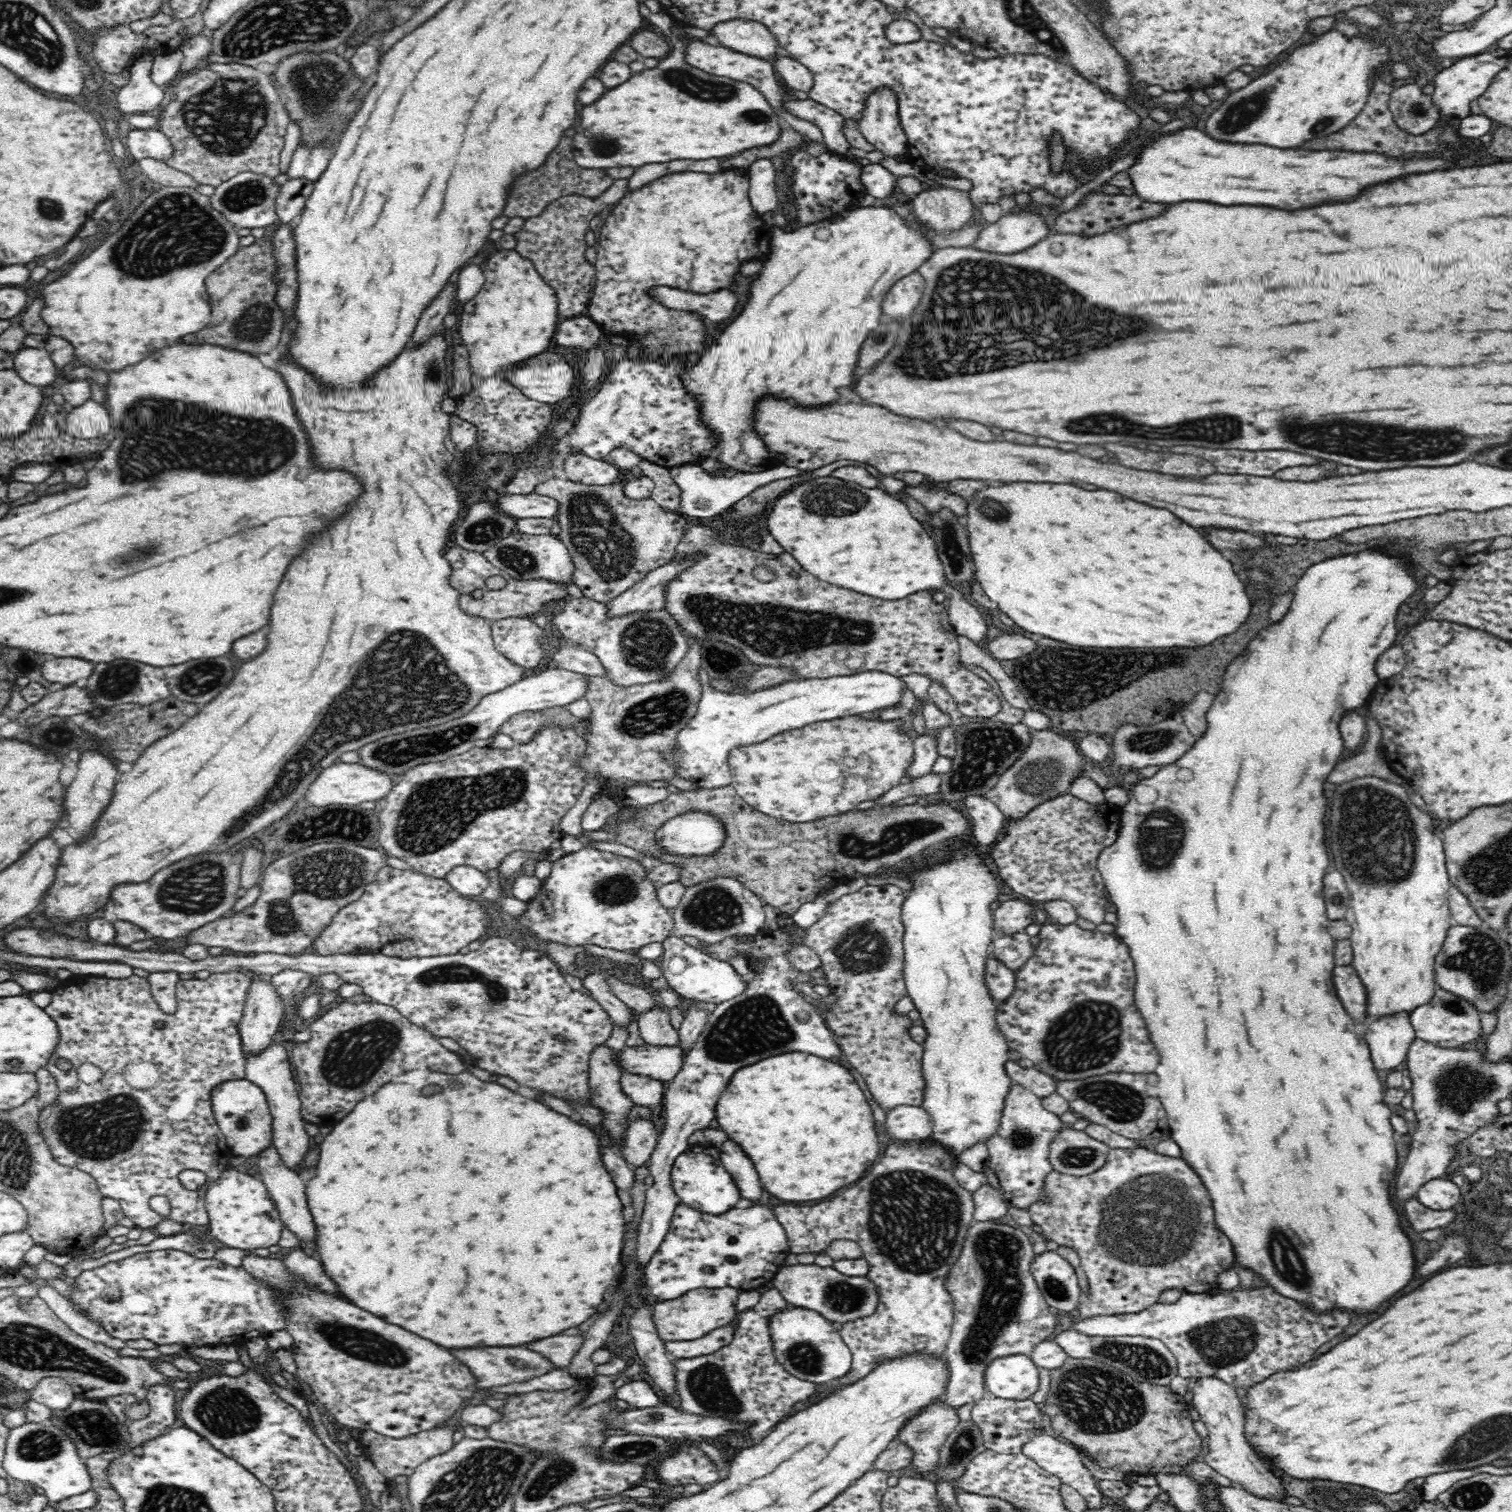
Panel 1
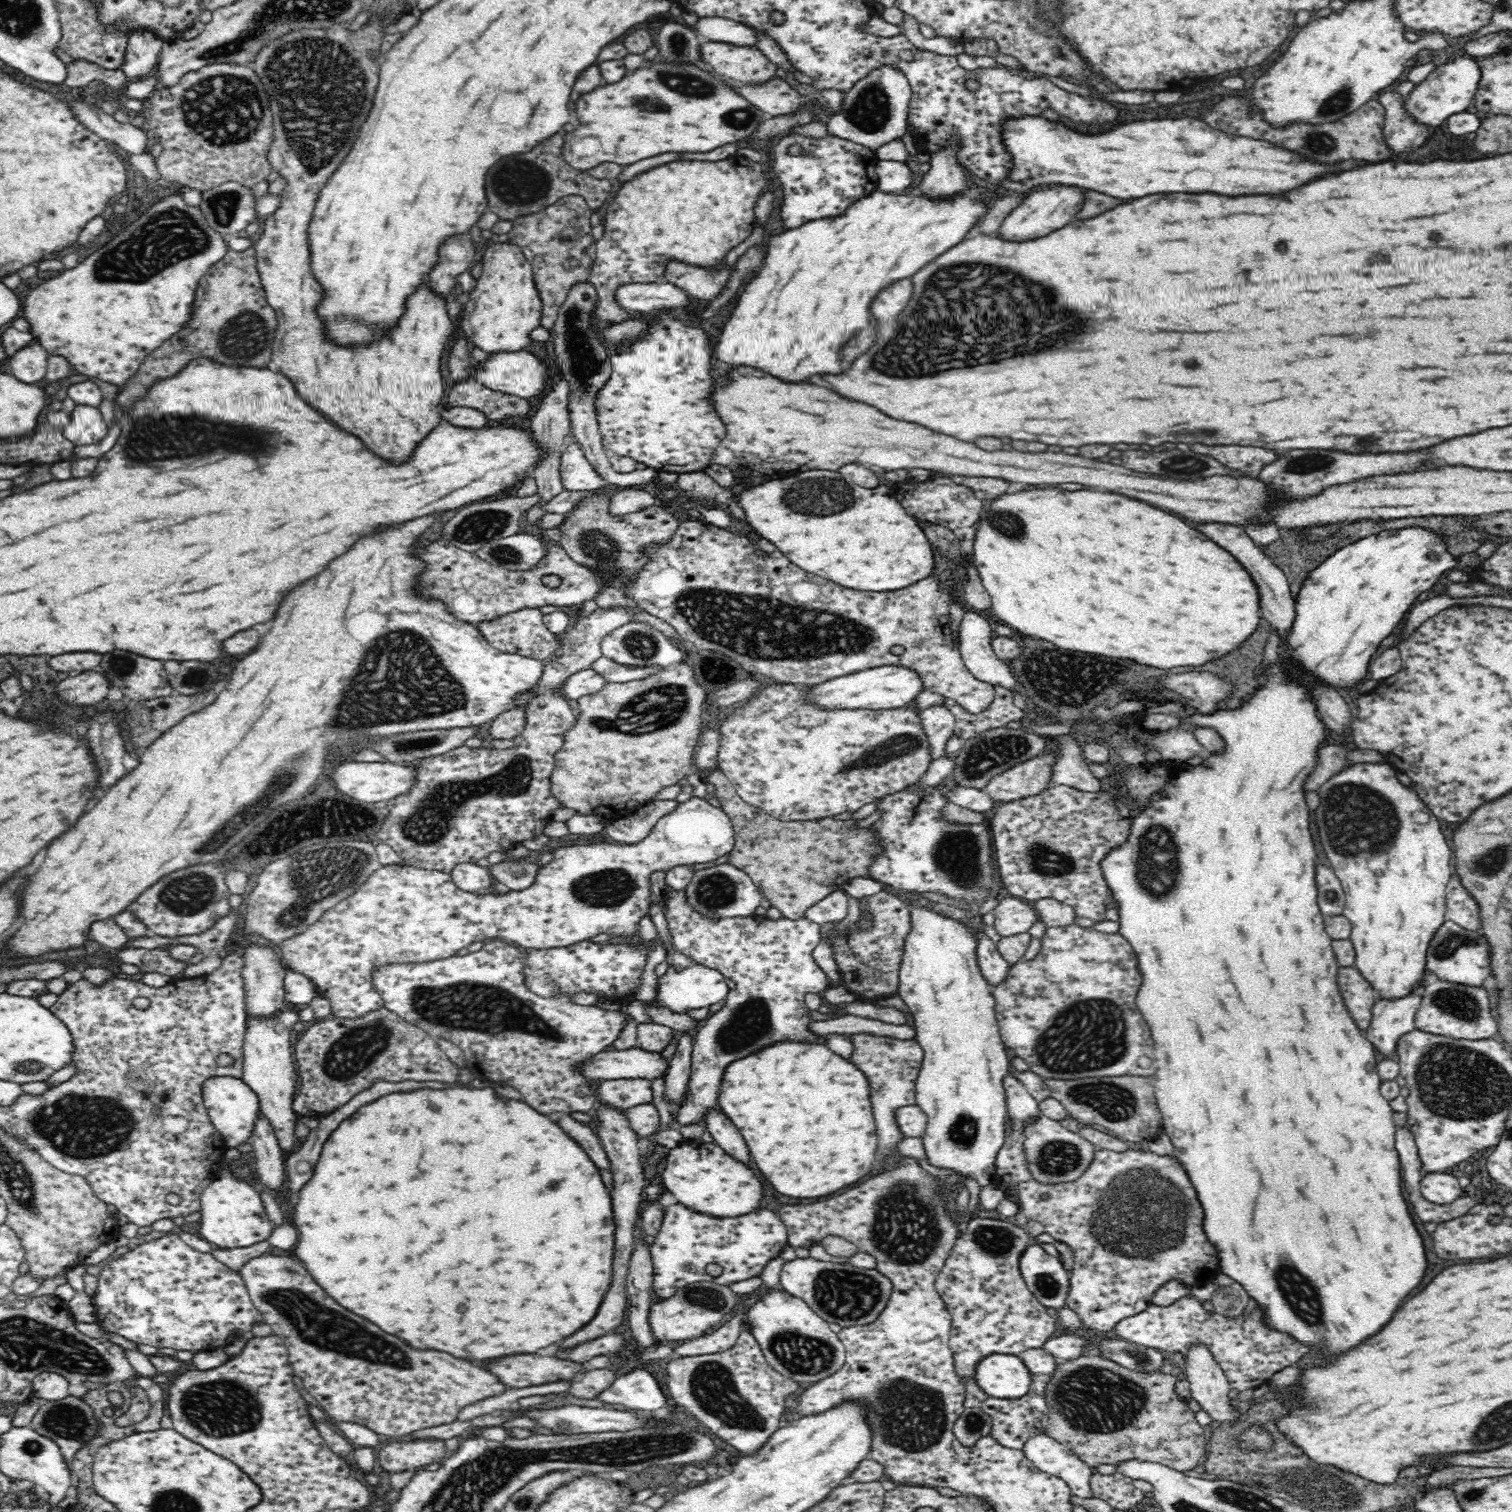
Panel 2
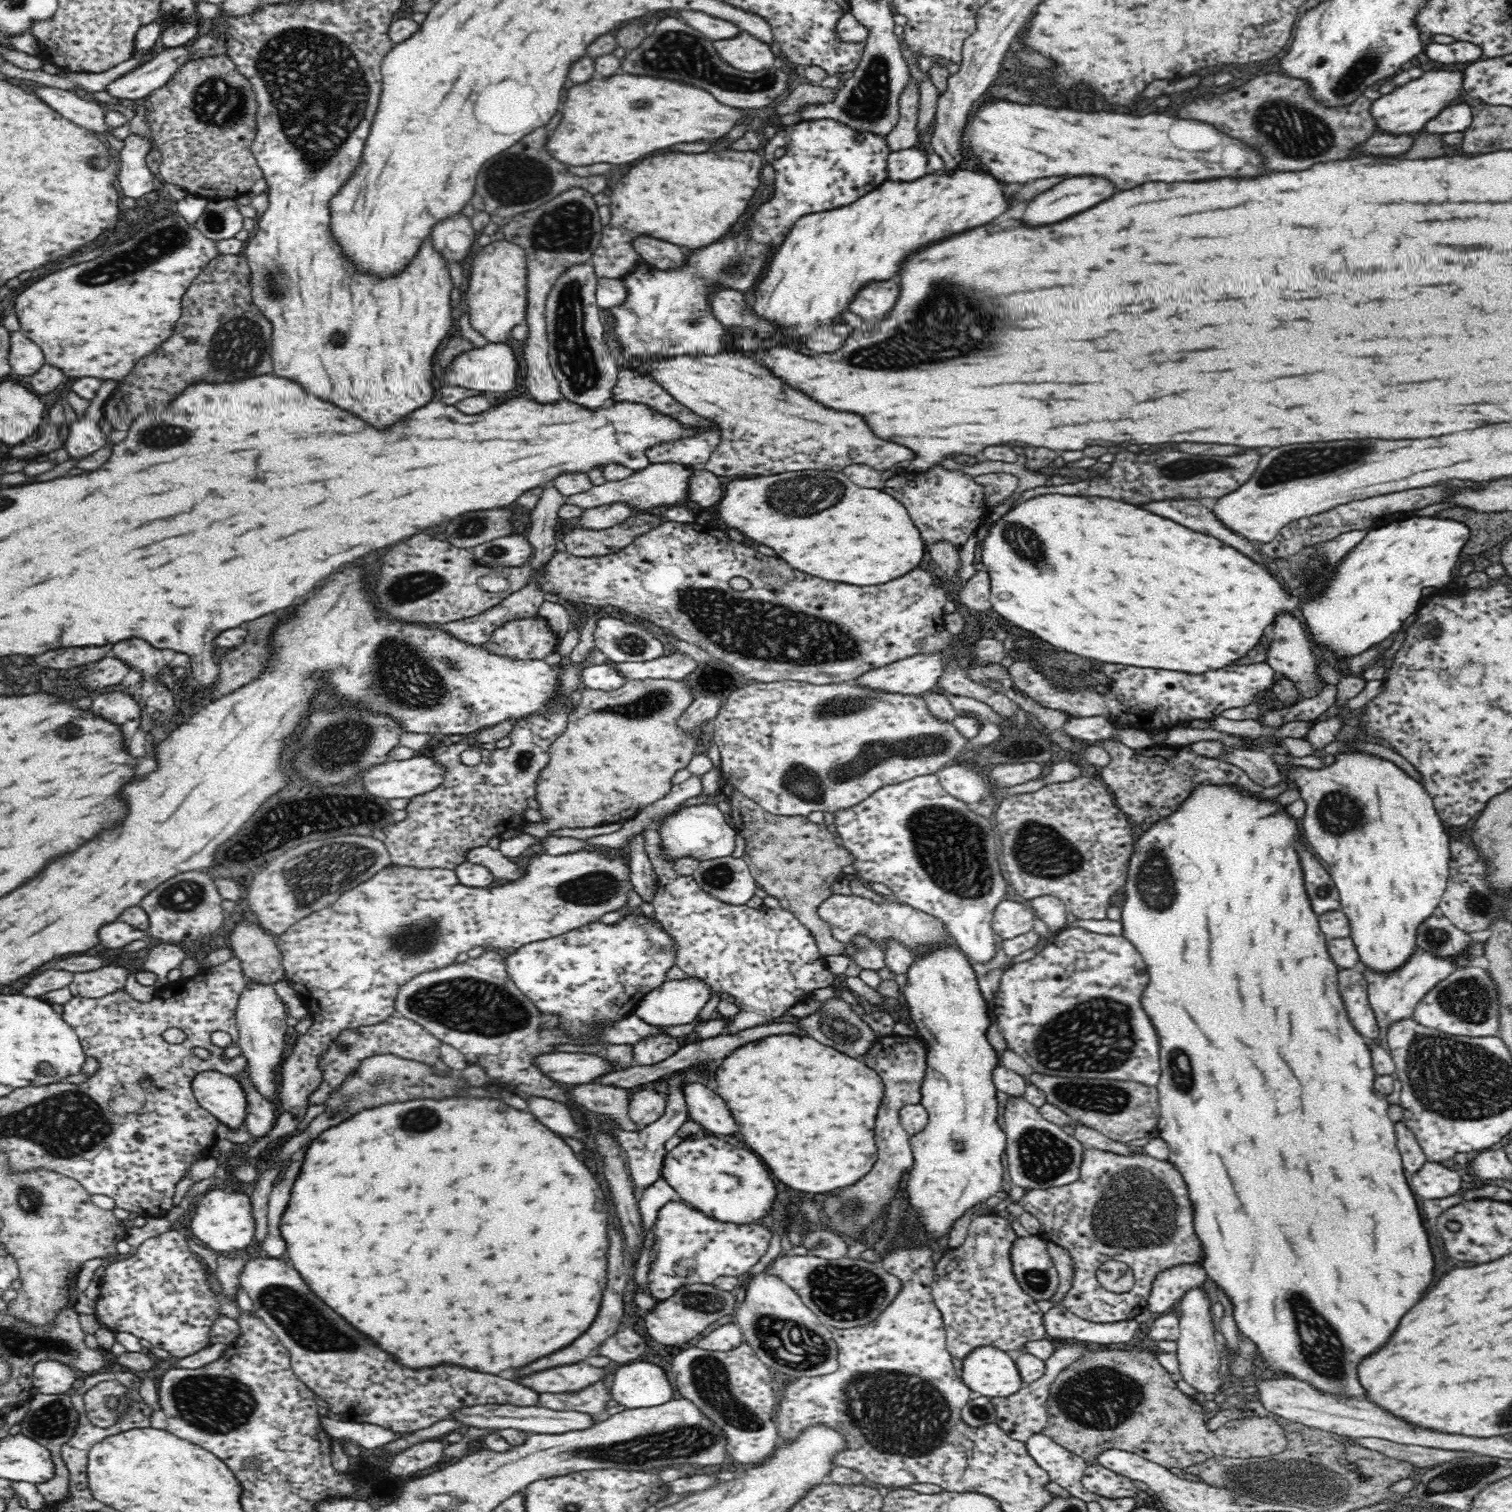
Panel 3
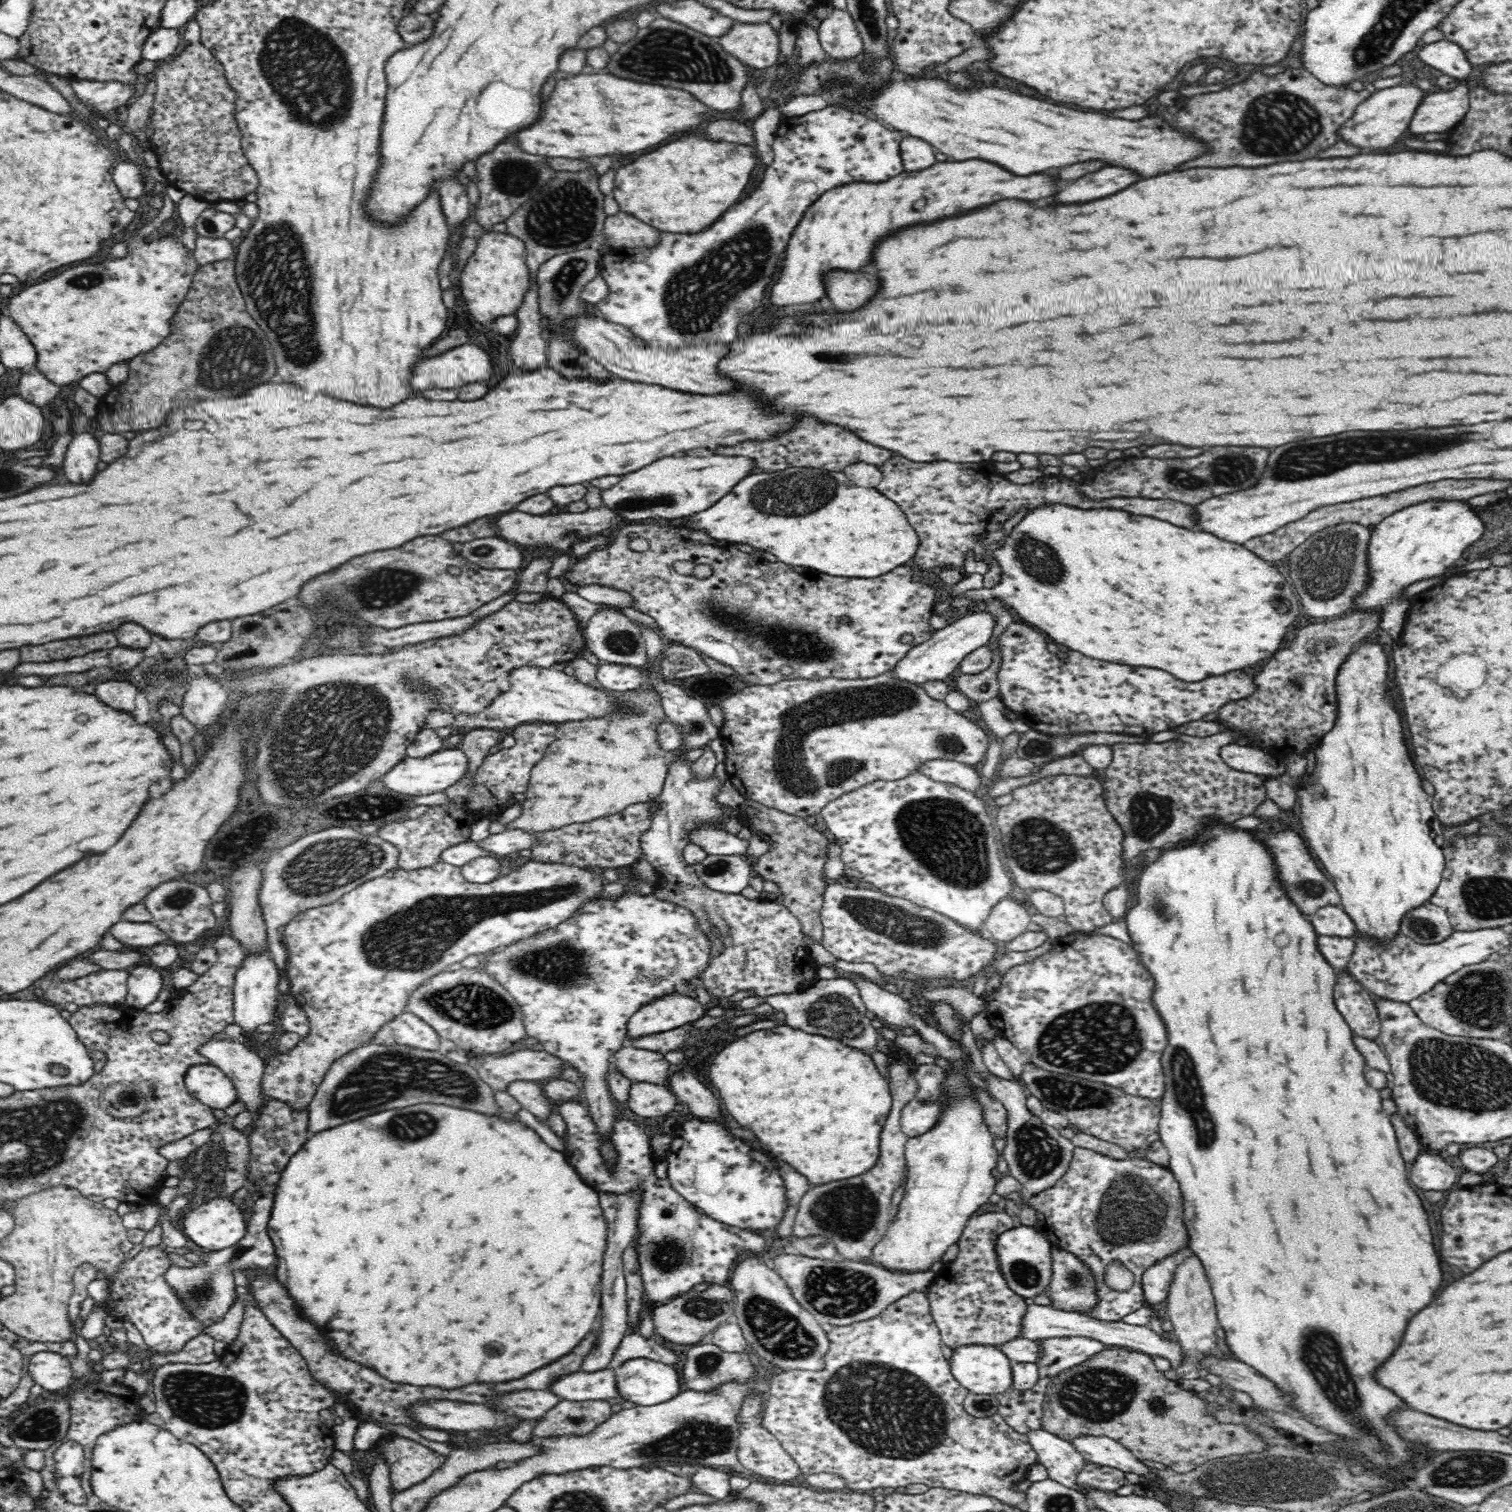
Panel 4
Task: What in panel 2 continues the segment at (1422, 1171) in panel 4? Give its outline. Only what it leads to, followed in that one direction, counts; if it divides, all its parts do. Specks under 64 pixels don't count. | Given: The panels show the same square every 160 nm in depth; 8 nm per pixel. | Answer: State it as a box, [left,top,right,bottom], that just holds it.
[1420,1172,1462,1205]

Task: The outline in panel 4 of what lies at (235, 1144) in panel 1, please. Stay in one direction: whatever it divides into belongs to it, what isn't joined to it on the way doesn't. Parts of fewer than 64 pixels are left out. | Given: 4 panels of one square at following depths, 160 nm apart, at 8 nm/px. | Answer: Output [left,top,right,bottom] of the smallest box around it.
[184,1063,236,1108]

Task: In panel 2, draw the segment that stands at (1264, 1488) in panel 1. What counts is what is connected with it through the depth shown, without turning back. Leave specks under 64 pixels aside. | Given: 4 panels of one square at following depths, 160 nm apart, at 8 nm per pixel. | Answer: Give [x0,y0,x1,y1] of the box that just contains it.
[1184,1342,1241,1424]

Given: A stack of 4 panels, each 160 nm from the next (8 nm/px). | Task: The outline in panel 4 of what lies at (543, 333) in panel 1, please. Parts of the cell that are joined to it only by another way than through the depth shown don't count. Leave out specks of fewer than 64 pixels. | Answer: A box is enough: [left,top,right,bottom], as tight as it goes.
[460,230,531,324]

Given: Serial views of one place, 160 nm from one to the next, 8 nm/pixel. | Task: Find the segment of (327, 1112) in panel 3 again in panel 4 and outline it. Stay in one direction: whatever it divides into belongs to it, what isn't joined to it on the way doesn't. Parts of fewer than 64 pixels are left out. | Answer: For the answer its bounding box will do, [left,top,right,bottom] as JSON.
[308,1041,522,1134]

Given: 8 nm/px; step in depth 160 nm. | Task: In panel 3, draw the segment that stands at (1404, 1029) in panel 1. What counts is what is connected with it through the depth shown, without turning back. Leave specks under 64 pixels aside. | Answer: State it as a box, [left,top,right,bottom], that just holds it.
[1357,939,1485,1028]

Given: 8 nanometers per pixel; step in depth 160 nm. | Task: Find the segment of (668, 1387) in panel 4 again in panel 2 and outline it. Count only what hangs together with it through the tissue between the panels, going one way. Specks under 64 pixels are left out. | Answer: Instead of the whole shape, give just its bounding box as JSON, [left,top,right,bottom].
[597,1368,667,1413]

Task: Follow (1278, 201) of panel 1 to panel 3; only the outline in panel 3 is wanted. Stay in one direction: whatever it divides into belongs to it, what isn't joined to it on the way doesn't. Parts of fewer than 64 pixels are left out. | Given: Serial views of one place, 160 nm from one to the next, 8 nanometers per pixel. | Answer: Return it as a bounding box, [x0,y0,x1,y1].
[960,102,1266,190]

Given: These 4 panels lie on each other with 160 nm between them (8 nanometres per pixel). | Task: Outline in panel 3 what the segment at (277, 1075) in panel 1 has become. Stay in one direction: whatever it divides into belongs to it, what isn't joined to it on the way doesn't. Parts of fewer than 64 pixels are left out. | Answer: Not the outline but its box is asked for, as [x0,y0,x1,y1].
[235,980,288,1102]

